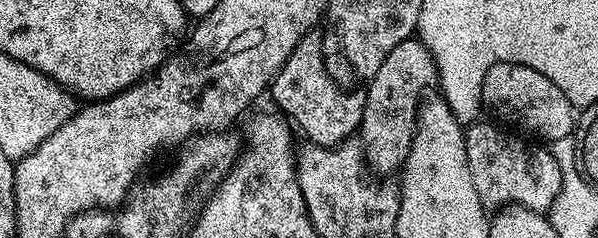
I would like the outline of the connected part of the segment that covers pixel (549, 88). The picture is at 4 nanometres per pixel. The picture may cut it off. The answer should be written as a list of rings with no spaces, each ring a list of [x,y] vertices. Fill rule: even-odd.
[[[498,62],[491,66],[483,78],[483,101],[487,110],[491,110],[495,116],[493,118],[506,125],[514,123],[519,130],[528,131],[539,135],[539,140],[553,142],[568,135],[572,135],[575,130],[576,109],[560,90],[558,85],[550,81],[548,77],[531,69],[529,66],[514,62]]]

